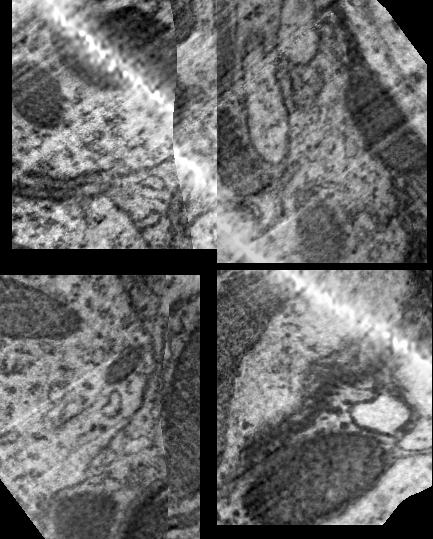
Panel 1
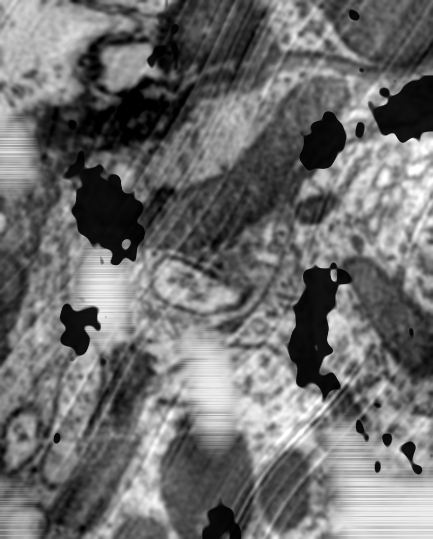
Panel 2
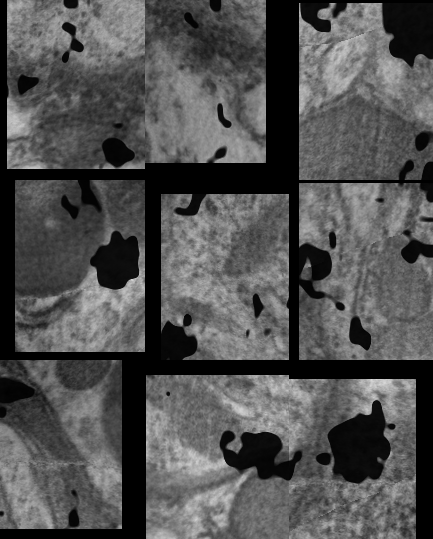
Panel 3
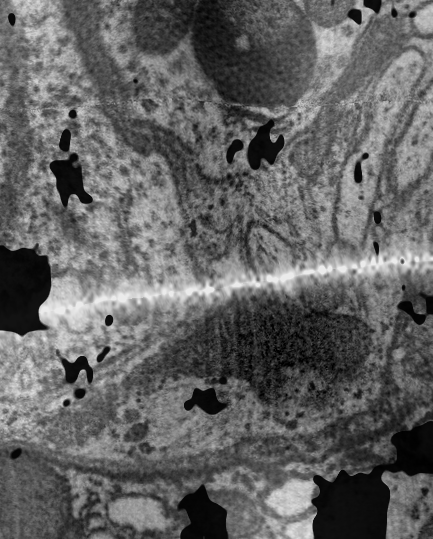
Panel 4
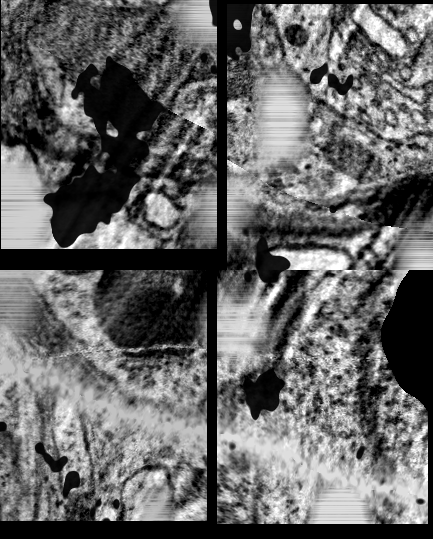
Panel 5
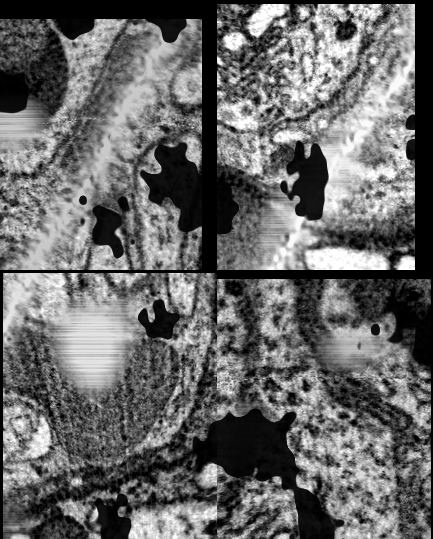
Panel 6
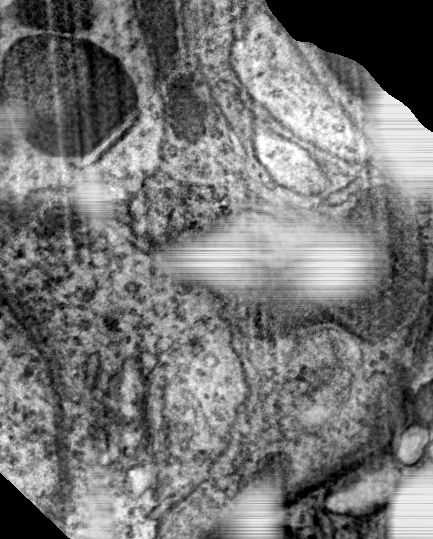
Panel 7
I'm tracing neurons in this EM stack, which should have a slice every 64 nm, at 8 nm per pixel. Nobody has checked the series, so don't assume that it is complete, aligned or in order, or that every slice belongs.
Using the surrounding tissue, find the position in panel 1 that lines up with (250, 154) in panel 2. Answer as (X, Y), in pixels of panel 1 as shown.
(227, 391)

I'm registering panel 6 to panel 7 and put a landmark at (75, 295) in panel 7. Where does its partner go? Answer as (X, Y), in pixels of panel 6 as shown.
(316, 451)

